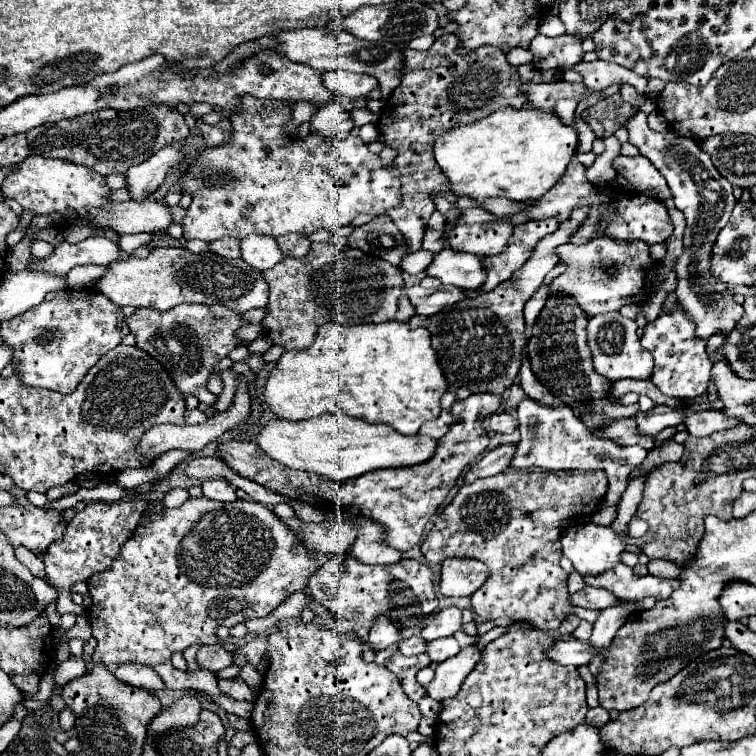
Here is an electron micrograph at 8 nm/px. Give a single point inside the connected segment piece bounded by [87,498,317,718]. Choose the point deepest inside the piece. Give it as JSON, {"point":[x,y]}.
{"point":[183,573]}

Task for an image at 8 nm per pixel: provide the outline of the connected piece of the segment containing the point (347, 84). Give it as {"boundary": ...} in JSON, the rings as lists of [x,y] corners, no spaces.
{"boundary":[[[325,72],[325,86],[341,96],[357,98],[367,96],[371,90],[379,88],[379,82],[369,74],[353,74],[353,72]]]}

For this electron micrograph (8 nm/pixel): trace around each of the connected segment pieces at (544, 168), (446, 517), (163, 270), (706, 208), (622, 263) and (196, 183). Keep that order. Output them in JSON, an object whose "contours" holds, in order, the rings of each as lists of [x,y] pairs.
{"contours":[[[[505,106],[505,110],[495,110],[481,122],[475,122],[473,126],[463,126],[457,130],[449,130],[447,134],[441,134],[433,144],[433,154],[443,174],[449,178],[451,192],[455,196],[471,196],[477,202],[495,196],[505,196],[513,202],[529,202],[539,200],[549,188],[553,188],[565,176],[565,170],[577,152],[577,138],[579,136],[575,128],[563,124],[555,112],[545,112],[537,108],[517,110]]],[[[533,470],[533,472],[501,472],[493,478],[483,478],[471,486],[463,486],[449,506],[441,512],[435,526],[421,544],[423,556],[431,562],[443,562],[445,558],[475,558],[489,568],[489,578],[483,584],[483,590],[477,590],[471,596],[473,612],[483,618],[483,622],[493,622],[497,618],[525,620],[541,632],[557,630],[561,620],[569,614],[577,614],[581,620],[595,622],[601,612],[577,608],[569,602],[567,592],[567,572],[559,566],[561,544],[559,536],[573,524],[585,524],[591,520],[597,504],[607,492],[607,478],[603,470],[581,472],[551,472],[551,470]]],[[[155,248],[147,258],[127,258],[107,264],[105,276],[95,282],[95,290],[105,294],[117,306],[169,310],[183,302],[221,304],[239,314],[267,306],[269,290],[263,274],[253,270],[243,258],[229,260],[213,252],[193,254],[187,248]]],[[[643,112],[631,116],[625,122],[625,128],[629,132],[629,142],[639,148],[643,156],[651,160],[651,164],[661,172],[661,176],[667,180],[675,206],[685,214],[687,228],[683,234],[685,250],[675,260],[675,272],[677,272],[677,288],[675,294],[687,314],[687,318],[695,324],[695,334],[701,340],[709,340],[715,334],[721,334],[723,346],[729,338],[729,334],[735,330],[737,322],[743,316],[743,306],[735,300],[735,294],[727,290],[727,284],[723,284],[713,272],[711,272],[711,252],[713,244],[717,240],[717,234],[721,228],[729,222],[729,214],[735,206],[733,188],[731,184],[717,172],[707,152],[699,148],[697,142],[689,138],[681,138],[673,130],[655,132],[647,126],[647,118]]],[[[595,238],[585,244],[567,242],[557,248],[559,264],[565,266],[565,272],[553,278],[549,284],[549,296],[567,294],[575,298],[587,316],[613,312],[625,304],[639,304],[645,296],[651,296],[653,288],[653,284],[647,282],[647,272],[653,266],[649,248],[651,246],[643,240],[631,240],[627,244],[619,244],[609,238]]],[[[245,98],[245,114],[233,114],[233,140],[223,148],[203,150],[195,162],[187,164],[183,180],[183,192],[193,196],[191,206],[181,222],[183,236],[187,240],[199,238],[205,242],[233,236],[243,240],[249,234],[281,236],[289,232],[311,234],[315,230],[337,230],[347,226],[359,214],[385,214],[389,208],[401,202],[401,182],[391,166],[383,166],[377,154],[367,150],[367,144],[357,136],[349,134],[345,140],[331,140],[309,134],[303,140],[281,134],[283,124],[291,116],[291,106],[281,106],[277,112],[253,114],[257,110],[257,98]]]]}

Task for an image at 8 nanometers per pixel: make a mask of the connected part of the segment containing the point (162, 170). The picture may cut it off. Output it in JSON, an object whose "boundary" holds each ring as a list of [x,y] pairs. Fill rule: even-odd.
{"boundary":[[[169,144],[163,150],[159,150],[157,154],[153,154],[149,160],[133,166],[133,170],[127,170],[127,188],[133,194],[133,200],[145,200],[149,198],[151,192],[155,192],[167,172],[171,168],[177,168],[185,162],[185,154],[183,148],[179,144]]]}

